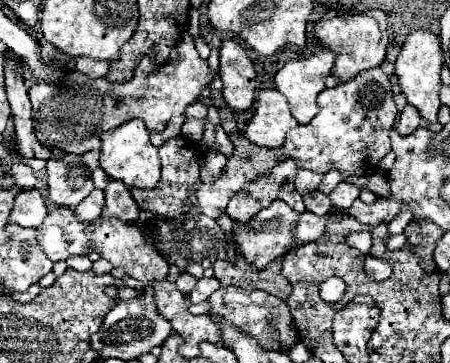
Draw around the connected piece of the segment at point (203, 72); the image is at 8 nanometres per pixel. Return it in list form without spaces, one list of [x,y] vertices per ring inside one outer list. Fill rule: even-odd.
[[[183,35],[177,43],[175,61],[167,61],[161,67],[155,67],[149,57],[143,57],[133,71],[133,79],[121,85],[109,83],[107,79],[89,79],[71,71],[63,83],[39,83],[29,89],[29,99],[33,105],[33,127],[37,139],[45,147],[55,147],[65,153],[83,155],[91,149],[99,149],[99,135],[115,129],[131,119],[143,119],[147,129],[163,131],[171,117],[181,115],[191,103],[195,103],[201,93],[217,79],[219,75],[203,61],[193,45],[189,35]]]

